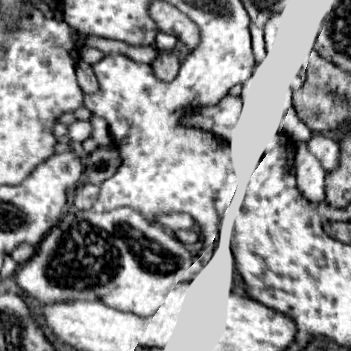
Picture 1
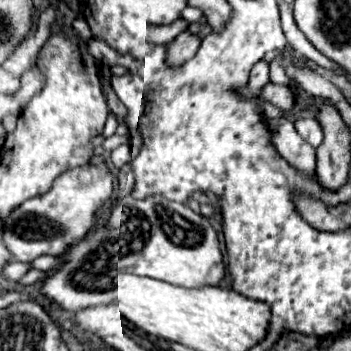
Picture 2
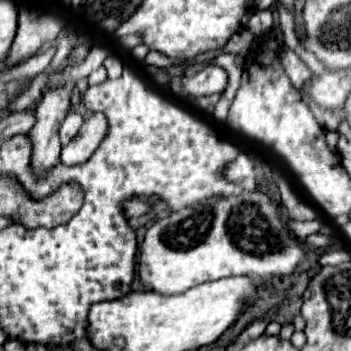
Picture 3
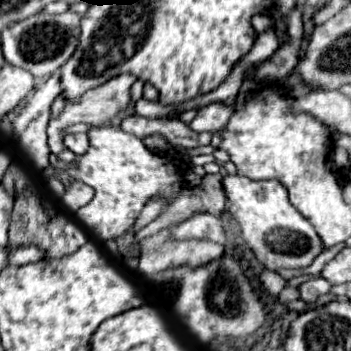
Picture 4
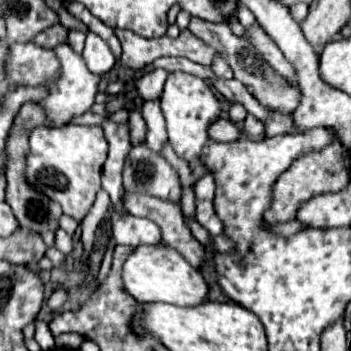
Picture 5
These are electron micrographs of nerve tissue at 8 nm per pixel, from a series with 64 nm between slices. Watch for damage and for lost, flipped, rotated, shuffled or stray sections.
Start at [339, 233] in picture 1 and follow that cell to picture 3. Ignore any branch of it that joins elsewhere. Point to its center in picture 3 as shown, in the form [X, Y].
[56, 208]

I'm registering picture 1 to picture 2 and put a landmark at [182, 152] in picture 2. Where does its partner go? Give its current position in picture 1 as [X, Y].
[169, 177]

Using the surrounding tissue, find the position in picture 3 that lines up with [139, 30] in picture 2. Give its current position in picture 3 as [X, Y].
[196, 20]

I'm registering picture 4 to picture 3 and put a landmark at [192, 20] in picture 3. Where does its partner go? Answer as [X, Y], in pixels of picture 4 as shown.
[192, 53]

